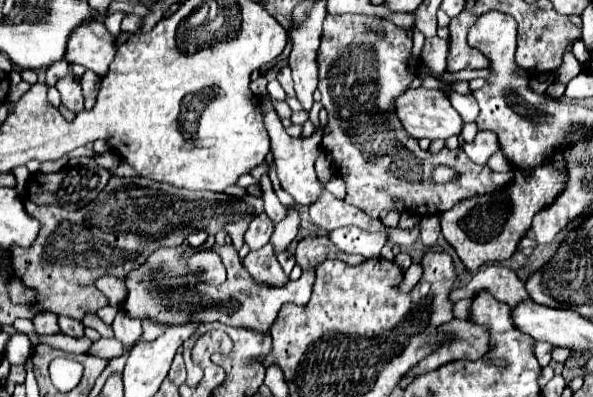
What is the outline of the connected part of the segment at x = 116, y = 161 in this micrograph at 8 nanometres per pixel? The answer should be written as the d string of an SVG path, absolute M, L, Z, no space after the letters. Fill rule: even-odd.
M104 152L104 154L96 154L96 158L94 158L100 166L104 166L104 168L108 168L108 170L112 170L112 168L118 168L120 166L120 158L116 156L116 154L112 154L112 152Z

